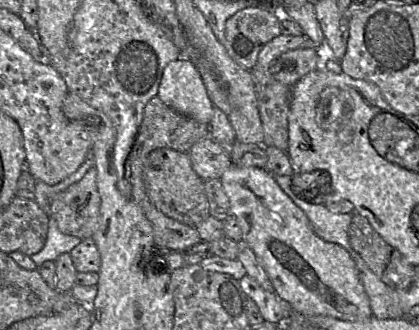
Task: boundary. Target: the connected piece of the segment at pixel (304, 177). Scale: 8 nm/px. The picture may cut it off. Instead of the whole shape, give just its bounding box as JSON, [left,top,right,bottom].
[291,169,333,204]

